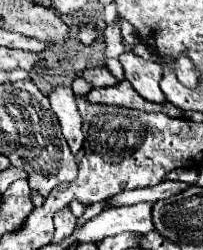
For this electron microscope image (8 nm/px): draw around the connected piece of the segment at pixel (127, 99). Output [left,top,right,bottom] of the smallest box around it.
[84,81,182,117]

